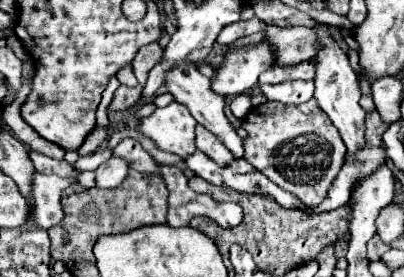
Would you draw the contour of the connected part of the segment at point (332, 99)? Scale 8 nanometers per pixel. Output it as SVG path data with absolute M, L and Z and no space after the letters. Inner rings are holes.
M315 24L313 30L317 30L317 54L313 58L317 66L315 74L315 98L319 106L325 110L325 114L331 118L335 128L339 130L345 146L347 146L347 156L357 154L361 146L365 146L365 110L359 106L361 90L357 82L357 74L353 72L347 54L341 50L337 40L331 36L331 26L327 24Z

